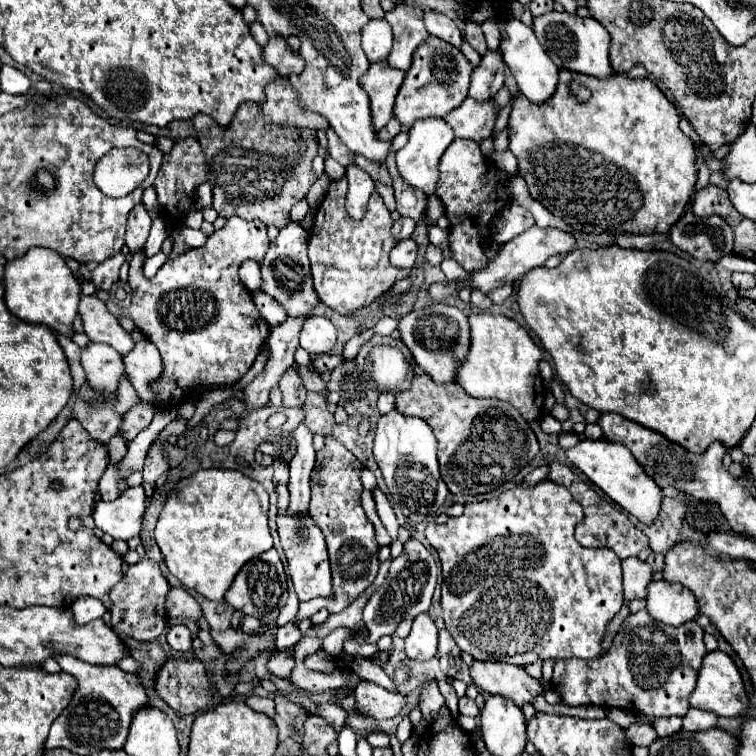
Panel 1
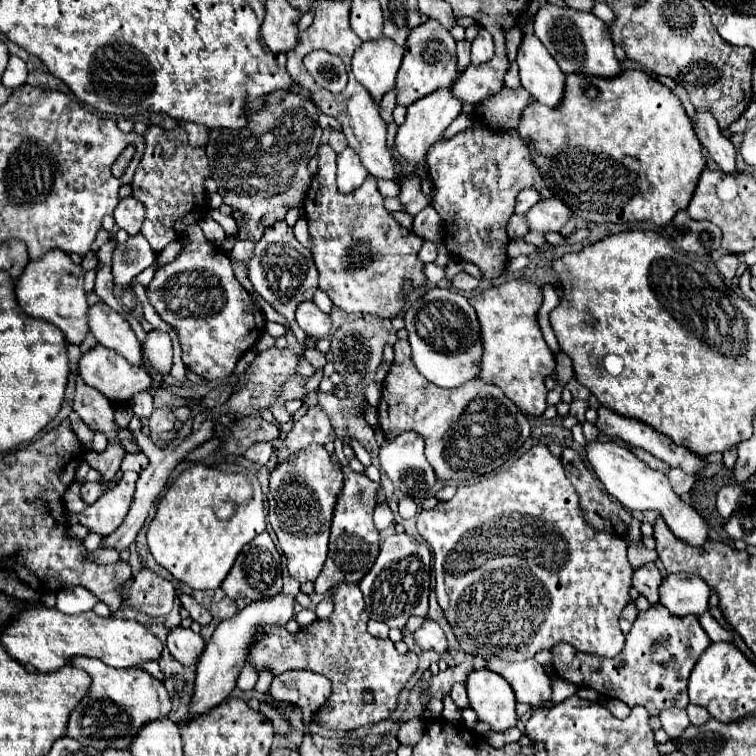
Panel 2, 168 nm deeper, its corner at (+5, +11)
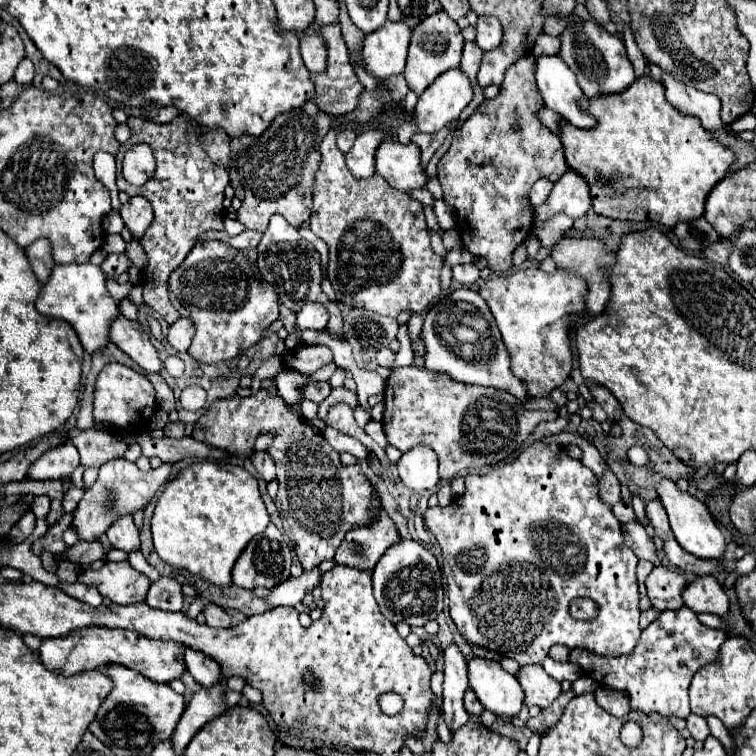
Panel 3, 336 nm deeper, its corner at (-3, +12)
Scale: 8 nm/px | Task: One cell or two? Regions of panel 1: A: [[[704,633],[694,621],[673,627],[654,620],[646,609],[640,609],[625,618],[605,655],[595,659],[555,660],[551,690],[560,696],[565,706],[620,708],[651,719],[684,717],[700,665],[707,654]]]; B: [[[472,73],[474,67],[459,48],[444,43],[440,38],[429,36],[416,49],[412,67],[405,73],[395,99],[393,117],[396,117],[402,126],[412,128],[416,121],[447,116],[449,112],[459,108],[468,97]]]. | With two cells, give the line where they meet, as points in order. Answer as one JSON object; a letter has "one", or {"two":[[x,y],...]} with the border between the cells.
{"A":"one","B":"one"}

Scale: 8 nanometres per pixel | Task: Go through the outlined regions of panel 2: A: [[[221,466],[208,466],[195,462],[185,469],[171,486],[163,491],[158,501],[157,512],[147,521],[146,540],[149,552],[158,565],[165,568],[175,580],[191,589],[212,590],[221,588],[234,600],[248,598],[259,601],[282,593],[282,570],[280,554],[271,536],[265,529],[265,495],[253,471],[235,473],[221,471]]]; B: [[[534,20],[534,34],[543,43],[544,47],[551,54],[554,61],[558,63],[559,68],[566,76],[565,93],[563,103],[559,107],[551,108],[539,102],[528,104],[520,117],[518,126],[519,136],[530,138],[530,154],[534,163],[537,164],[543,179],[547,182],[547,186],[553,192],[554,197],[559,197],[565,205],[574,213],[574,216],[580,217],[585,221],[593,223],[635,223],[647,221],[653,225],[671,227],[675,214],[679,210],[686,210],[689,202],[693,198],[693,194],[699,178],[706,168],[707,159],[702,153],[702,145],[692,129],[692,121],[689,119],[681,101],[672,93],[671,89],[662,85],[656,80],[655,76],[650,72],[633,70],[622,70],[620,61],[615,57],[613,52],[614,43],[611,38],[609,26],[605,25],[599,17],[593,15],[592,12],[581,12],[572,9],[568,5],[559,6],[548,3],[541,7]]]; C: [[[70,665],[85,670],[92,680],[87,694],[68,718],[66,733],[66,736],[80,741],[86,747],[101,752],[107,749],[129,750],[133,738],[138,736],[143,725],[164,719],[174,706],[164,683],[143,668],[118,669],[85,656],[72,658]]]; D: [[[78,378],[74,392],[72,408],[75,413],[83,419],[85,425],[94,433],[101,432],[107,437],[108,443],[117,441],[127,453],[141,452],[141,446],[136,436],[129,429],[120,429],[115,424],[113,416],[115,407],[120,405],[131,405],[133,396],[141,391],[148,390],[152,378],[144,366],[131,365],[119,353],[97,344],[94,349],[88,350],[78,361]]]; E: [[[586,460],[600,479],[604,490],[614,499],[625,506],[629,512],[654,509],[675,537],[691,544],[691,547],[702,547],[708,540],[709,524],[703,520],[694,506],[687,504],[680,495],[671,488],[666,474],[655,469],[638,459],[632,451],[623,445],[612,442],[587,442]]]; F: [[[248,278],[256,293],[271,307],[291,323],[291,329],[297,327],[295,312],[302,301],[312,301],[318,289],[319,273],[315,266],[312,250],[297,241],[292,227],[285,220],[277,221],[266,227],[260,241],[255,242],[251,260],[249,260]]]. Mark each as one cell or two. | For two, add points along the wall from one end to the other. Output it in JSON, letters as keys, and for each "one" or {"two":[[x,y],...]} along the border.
{"A":{"two":[[265,531],[259,532],[238,553],[233,564],[220,582],[220,587]]},"B":{"two":[[622,71],[610,78],[600,78],[581,73],[565,75]]},"C":"one","D":{"two":[[78,376],[85,384],[96,388],[115,406]]},"E":"one","F":"one"}

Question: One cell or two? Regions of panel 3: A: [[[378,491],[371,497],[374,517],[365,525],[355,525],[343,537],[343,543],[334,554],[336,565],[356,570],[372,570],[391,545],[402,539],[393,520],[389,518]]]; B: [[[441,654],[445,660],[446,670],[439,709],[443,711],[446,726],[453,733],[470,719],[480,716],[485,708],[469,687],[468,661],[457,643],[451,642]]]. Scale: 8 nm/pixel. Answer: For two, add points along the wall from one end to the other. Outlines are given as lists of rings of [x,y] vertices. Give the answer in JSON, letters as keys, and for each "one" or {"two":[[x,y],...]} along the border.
{"A":"one","B":{"two":[[470,687],[463,694],[463,706],[473,717]]}}

